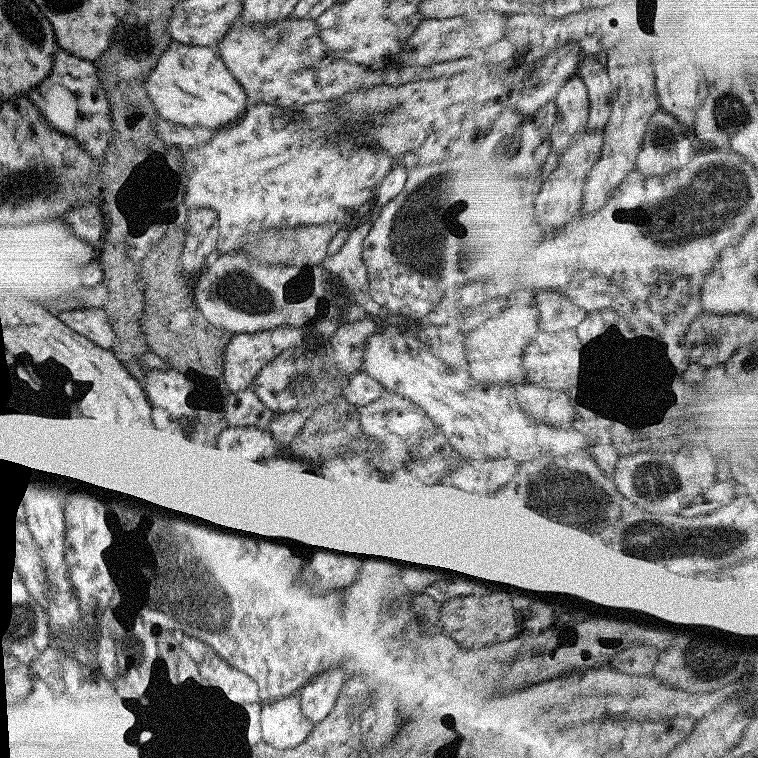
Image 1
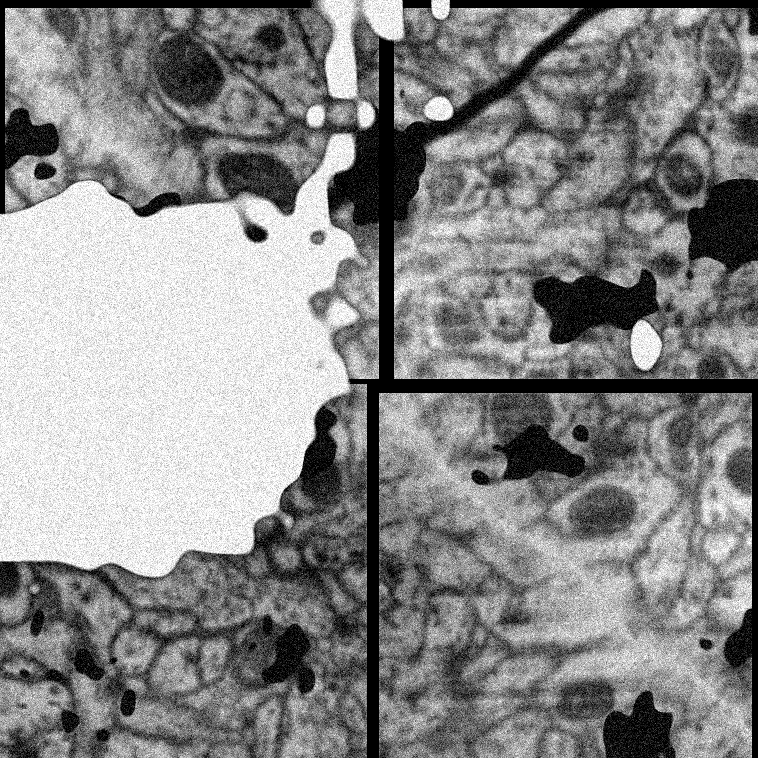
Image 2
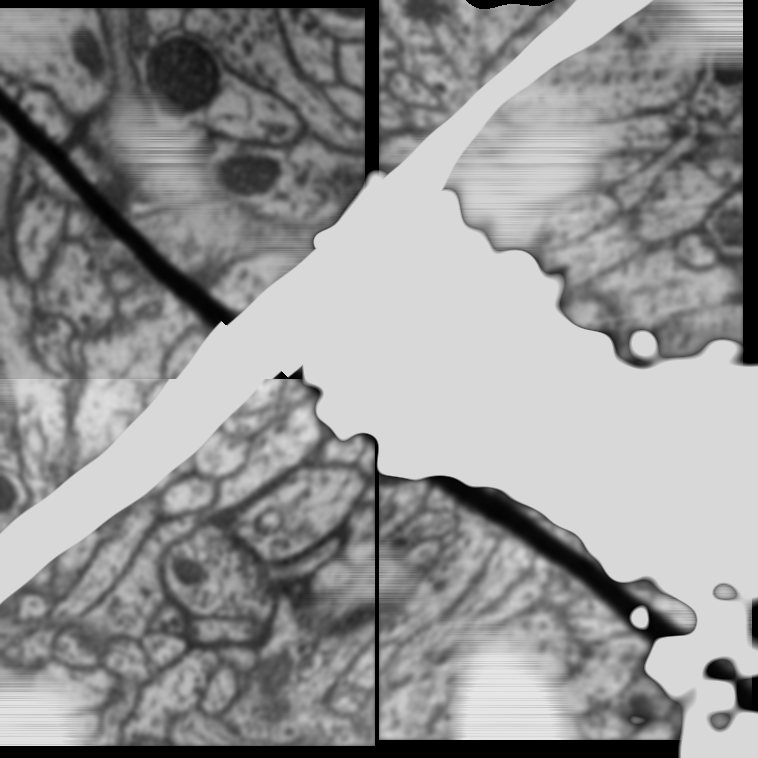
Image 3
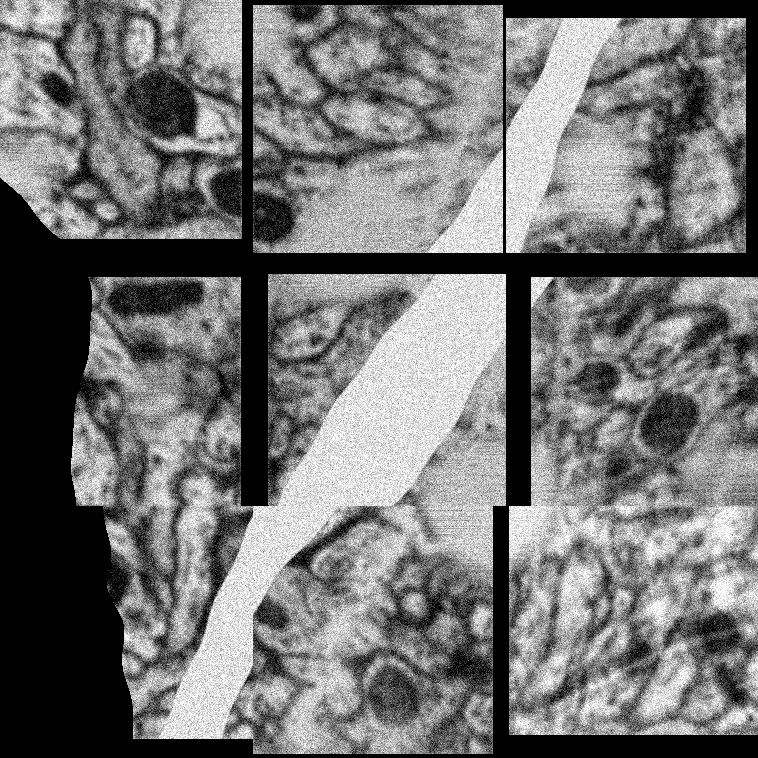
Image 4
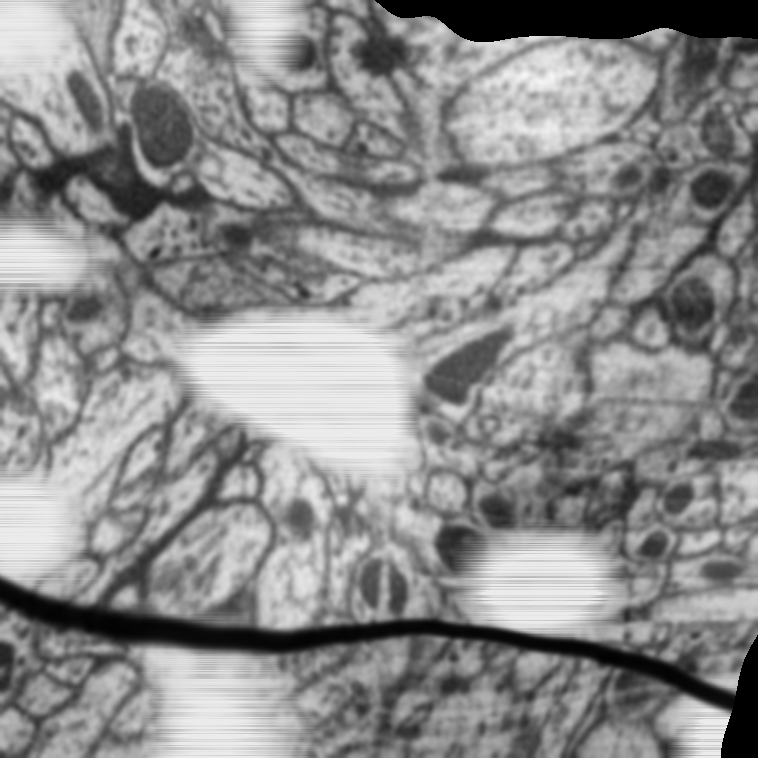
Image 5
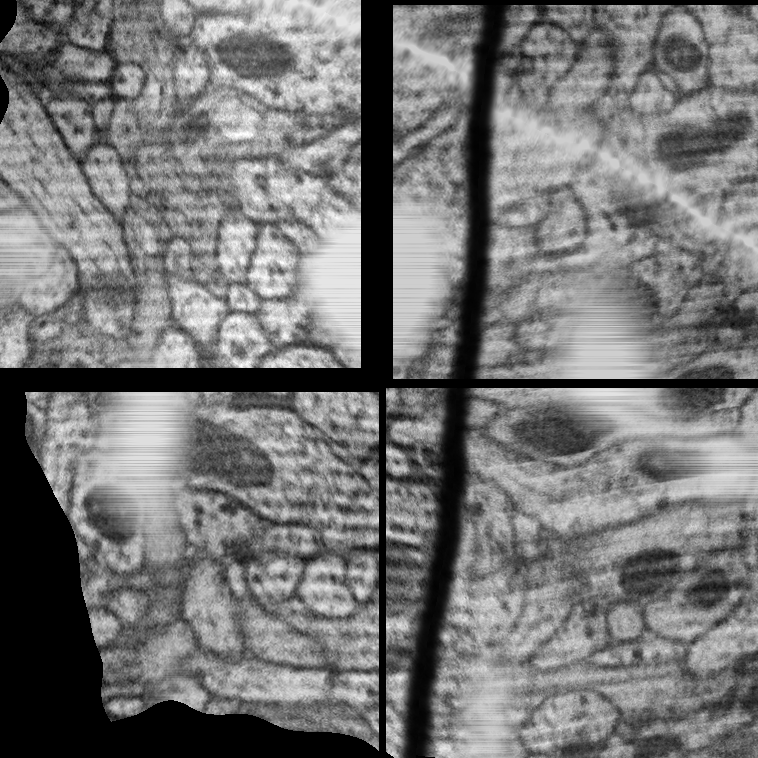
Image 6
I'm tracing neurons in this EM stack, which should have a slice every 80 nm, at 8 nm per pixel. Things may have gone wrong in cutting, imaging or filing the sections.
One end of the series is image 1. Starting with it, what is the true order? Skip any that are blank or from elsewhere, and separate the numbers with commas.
1, 6, 2, 4, 3, 5

